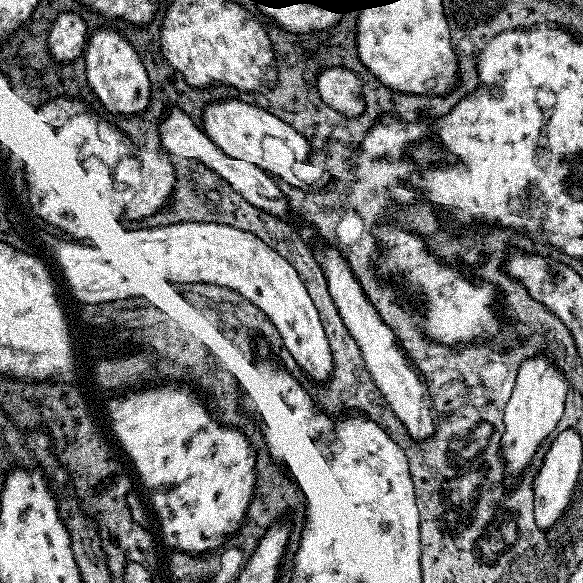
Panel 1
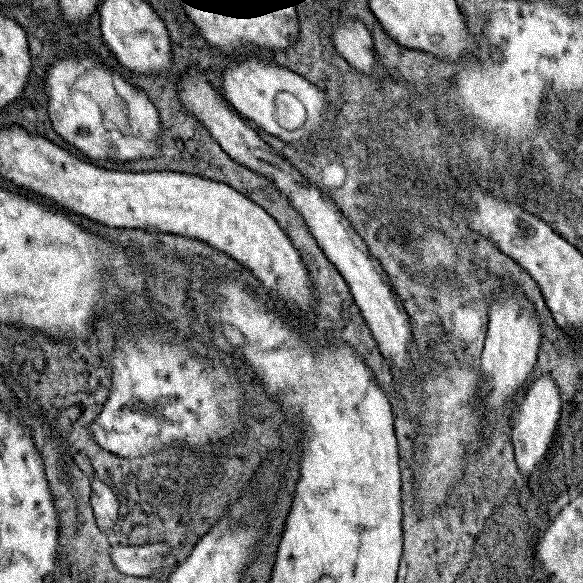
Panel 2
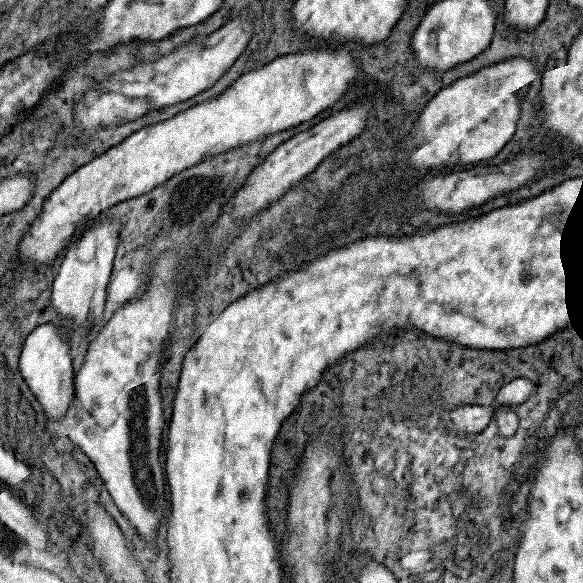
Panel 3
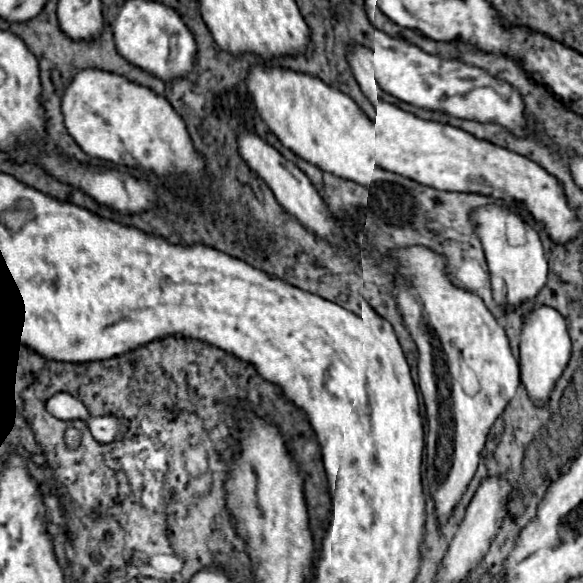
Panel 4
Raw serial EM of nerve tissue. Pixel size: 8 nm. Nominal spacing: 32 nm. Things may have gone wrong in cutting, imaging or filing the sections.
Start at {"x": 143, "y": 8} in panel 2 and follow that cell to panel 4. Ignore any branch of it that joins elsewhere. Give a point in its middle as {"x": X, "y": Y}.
{"x": 144, "y": 29}

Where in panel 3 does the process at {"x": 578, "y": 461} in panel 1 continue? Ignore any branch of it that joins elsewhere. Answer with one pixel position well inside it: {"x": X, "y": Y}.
{"x": 44, "y": 364}

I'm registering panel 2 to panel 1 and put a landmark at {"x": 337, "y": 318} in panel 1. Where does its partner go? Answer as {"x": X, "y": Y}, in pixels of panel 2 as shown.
{"x": 322, "y": 255}

